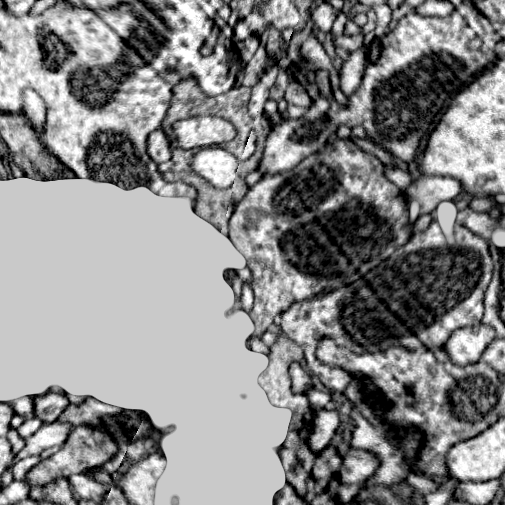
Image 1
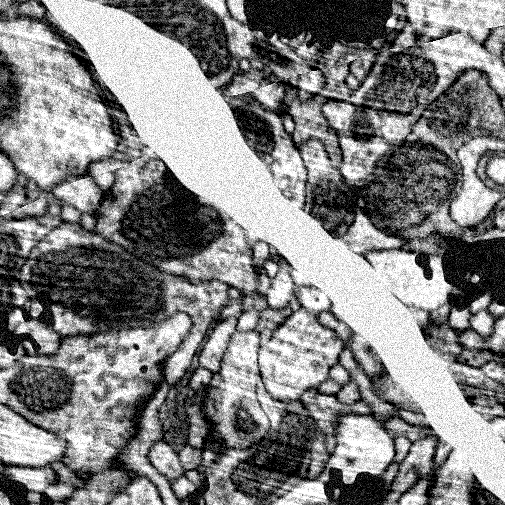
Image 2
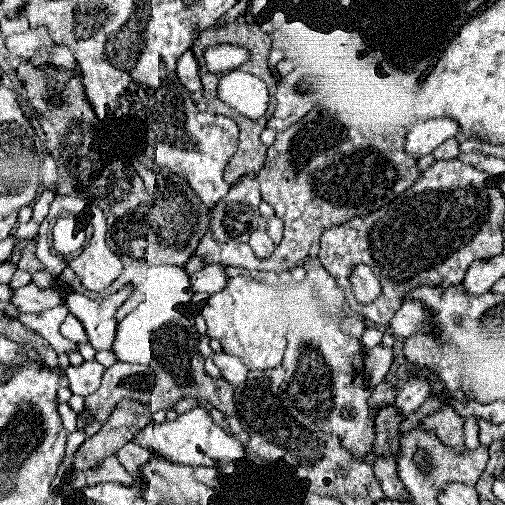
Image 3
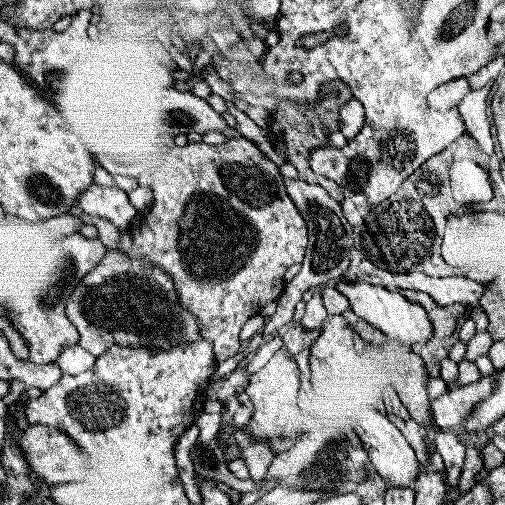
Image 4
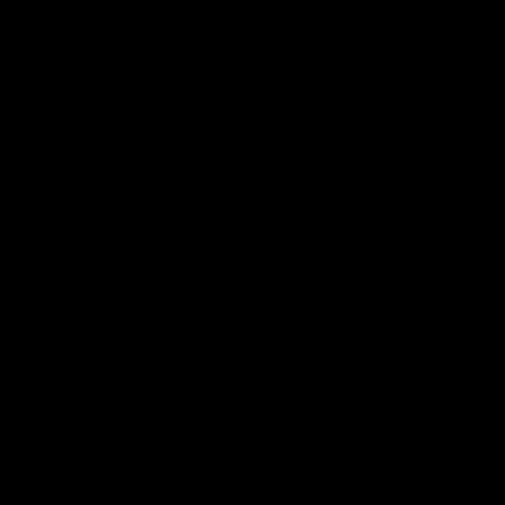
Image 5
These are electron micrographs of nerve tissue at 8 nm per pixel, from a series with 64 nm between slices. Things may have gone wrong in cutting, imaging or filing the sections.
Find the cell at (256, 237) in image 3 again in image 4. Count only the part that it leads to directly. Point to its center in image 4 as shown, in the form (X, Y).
(315, 313)

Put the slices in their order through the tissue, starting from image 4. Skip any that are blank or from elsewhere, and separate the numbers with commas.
4, 2, 1, 3

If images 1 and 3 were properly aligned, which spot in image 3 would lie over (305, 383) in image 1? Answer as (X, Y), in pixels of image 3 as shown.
(350, 323)

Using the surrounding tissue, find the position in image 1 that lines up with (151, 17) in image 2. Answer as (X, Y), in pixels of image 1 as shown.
(438, 86)

